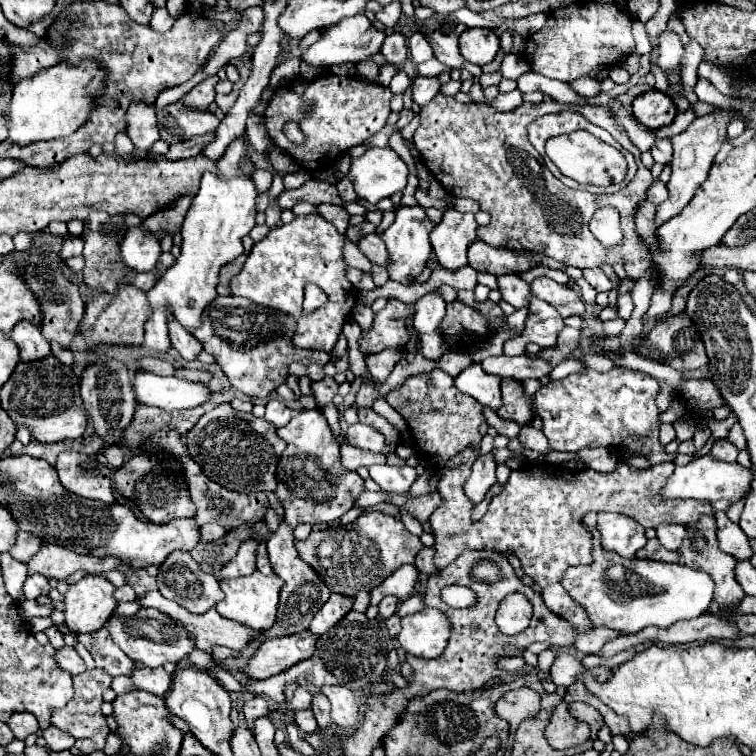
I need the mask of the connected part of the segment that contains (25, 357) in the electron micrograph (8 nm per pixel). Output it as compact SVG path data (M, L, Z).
M26 319L16 323L16 327L10 333L10 339L18 345L22 361L36 361L50 355L50 343L42 339L40 329Z

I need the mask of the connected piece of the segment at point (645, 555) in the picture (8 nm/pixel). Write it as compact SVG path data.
M652 539L648 541L638 553L636 553L638 559L650 559L650 561L666 561L666 563L678 563L680 561L680 555L674 553L674 551L668 551L664 549L658 539Z

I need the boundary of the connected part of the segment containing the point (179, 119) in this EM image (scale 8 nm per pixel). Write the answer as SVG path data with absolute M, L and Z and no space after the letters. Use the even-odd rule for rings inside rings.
M182 101L170 103L158 111L160 135L168 143L182 143L196 135L206 135L218 127L218 117L208 111L186 109Z

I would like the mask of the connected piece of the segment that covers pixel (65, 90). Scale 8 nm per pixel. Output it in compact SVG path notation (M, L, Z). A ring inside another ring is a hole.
M82 61L80 65L58 63L22 79L14 87L10 101L8 139L18 145L30 145L34 141L50 141L72 135L80 125L88 121L90 101L102 87L104 79L104 67L94 61Z

